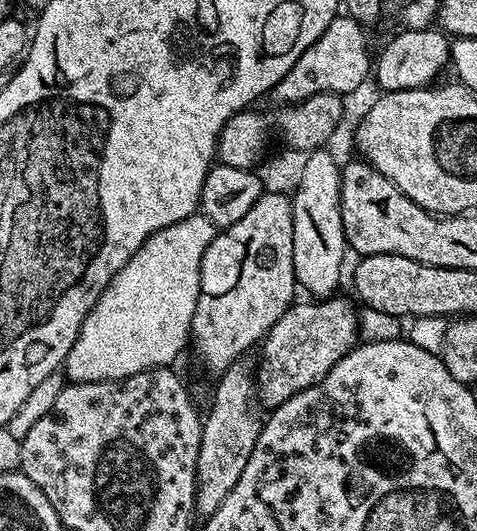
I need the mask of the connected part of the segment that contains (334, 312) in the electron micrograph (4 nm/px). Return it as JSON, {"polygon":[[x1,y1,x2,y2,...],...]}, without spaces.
{"polygon":[[340,294,323,302,300,303,287,308,262,341,264,357,258,360,256,387,261,405,268,410,314,386,358,343,360,316,355,303,343,300]]}

